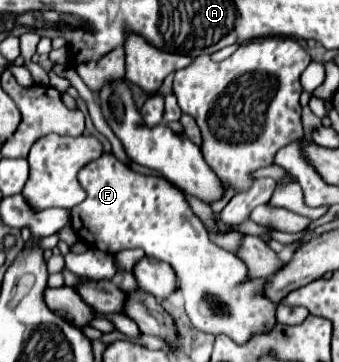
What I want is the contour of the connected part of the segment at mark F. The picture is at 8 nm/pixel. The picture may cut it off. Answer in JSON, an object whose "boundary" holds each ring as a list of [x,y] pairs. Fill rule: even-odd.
{"boundary":[[[104,151],[98,159],[90,161],[88,167],[80,169],[78,181],[86,191],[86,199],[72,209],[72,229],[76,231],[78,239],[112,255],[122,249],[139,247],[146,253],[146,257],[154,257],[170,263],[180,281],[180,291],[186,301],[186,315],[190,317],[196,329],[212,335],[224,333],[236,343],[244,345],[252,337],[270,333],[276,327],[278,303],[268,299],[264,293],[268,279],[250,277],[248,267],[236,255],[214,245],[208,237],[206,225],[200,221],[200,217],[194,215],[184,193],[176,185],[172,185],[168,179],[156,177],[156,175],[140,175],[132,171],[126,163],[122,163],[114,153]],[[210,299],[216,303],[216,307],[210,305]]]}

